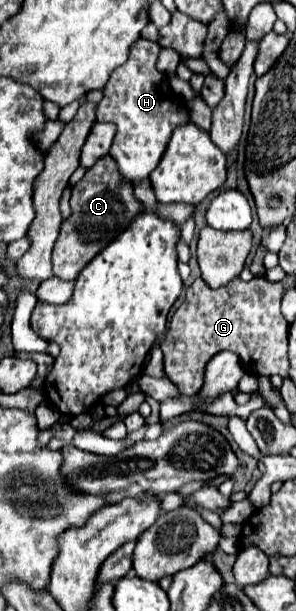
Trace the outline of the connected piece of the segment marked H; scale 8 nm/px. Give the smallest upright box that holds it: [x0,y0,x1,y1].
[97,41,191,183]

